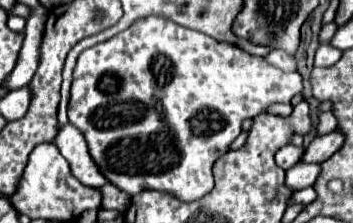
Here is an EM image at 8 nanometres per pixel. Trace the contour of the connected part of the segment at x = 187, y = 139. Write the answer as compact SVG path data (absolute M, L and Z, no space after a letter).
M144 17L138 19L136 23L132 23L128 29L124 29L122 33L114 35L112 39L98 43L86 51L80 53L78 63L74 67L74 81L72 81L72 97L70 97L70 105L68 105L68 119L84 133L86 141L88 141L88 149L90 155L94 157L94 161L100 165L100 171L104 173L104 177L116 185L118 189L124 189L130 195L136 195L144 189L158 189L158 191L168 191L176 197L180 197L182 201L194 201L204 197L204 193L208 193L214 185L214 177L212 177L212 165L216 163L216 159L220 159L220 155L224 155L232 141L240 135L242 131L242 121L248 117L256 117L260 115L262 109L270 107L272 103L290 103L290 99L302 91L302 75L300 73L284 73L278 67L274 67L272 63L268 63L264 57L256 57L246 53L244 49L232 45L232 43L224 43L224 41L216 41L200 31L192 31L186 27L176 25L174 21L168 21L166 17Z

